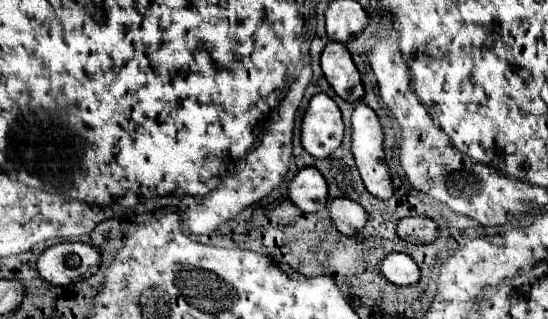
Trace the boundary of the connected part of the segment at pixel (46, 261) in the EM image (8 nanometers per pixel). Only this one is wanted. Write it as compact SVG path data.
M59 243L37 257L37 273L43 281L69 285L91 277L99 267L99 251L87 243Z

